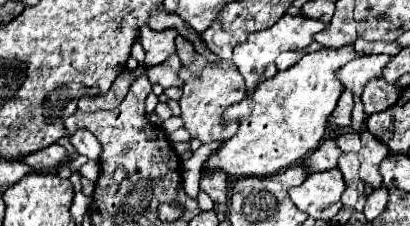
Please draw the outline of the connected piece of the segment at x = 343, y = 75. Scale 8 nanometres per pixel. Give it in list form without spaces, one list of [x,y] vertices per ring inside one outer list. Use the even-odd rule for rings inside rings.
[[[363,55],[357,57],[353,61],[349,61],[345,67],[341,67],[337,71],[339,81],[353,91],[353,95],[361,95],[363,87],[367,85],[367,81],[381,77],[383,67],[391,61],[389,55]]]

